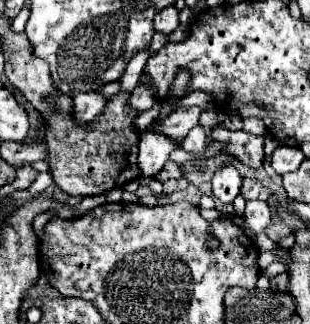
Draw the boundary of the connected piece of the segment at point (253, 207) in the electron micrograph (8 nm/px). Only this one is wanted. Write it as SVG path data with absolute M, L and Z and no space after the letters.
M247 201L245 205L245 227L251 229L253 233L265 231L267 225L271 223L271 209L265 201Z

